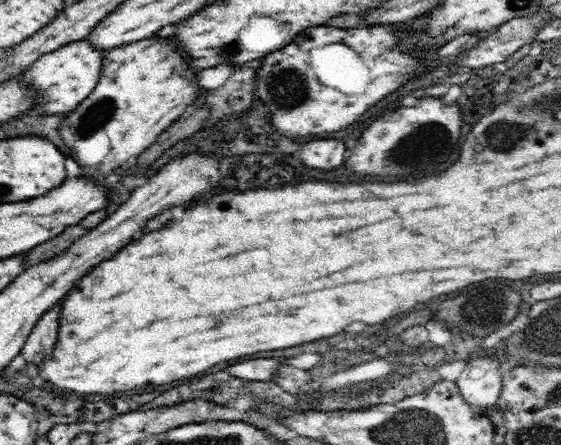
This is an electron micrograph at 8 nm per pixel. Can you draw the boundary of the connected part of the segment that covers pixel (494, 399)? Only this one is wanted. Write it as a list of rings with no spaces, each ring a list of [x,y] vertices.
[[[492,354],[472,356],[455,382],[460,389],[461,395],[468,404],[491,411],[498,402],[502,388],[502,379],[498,371],[500,362],[495,356],[492,356],[492,358],[488,358],[488,356],[492,356]]]

